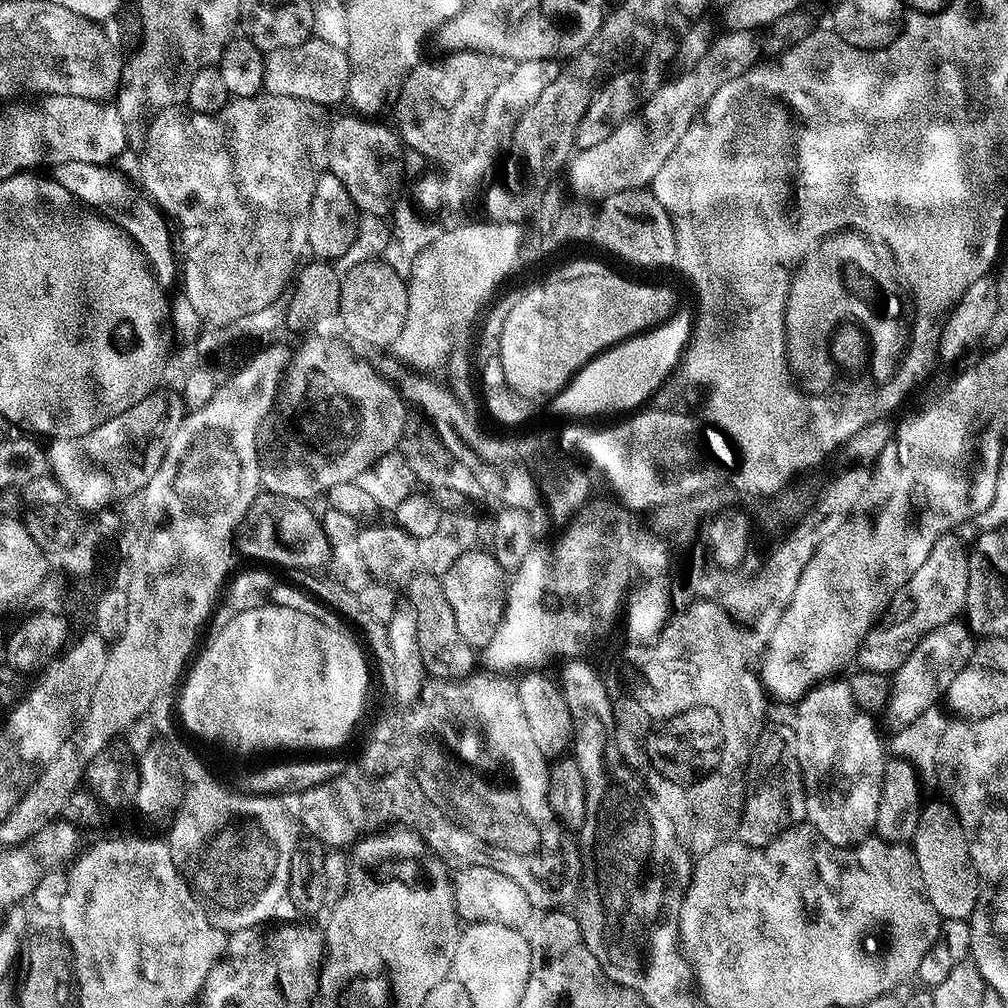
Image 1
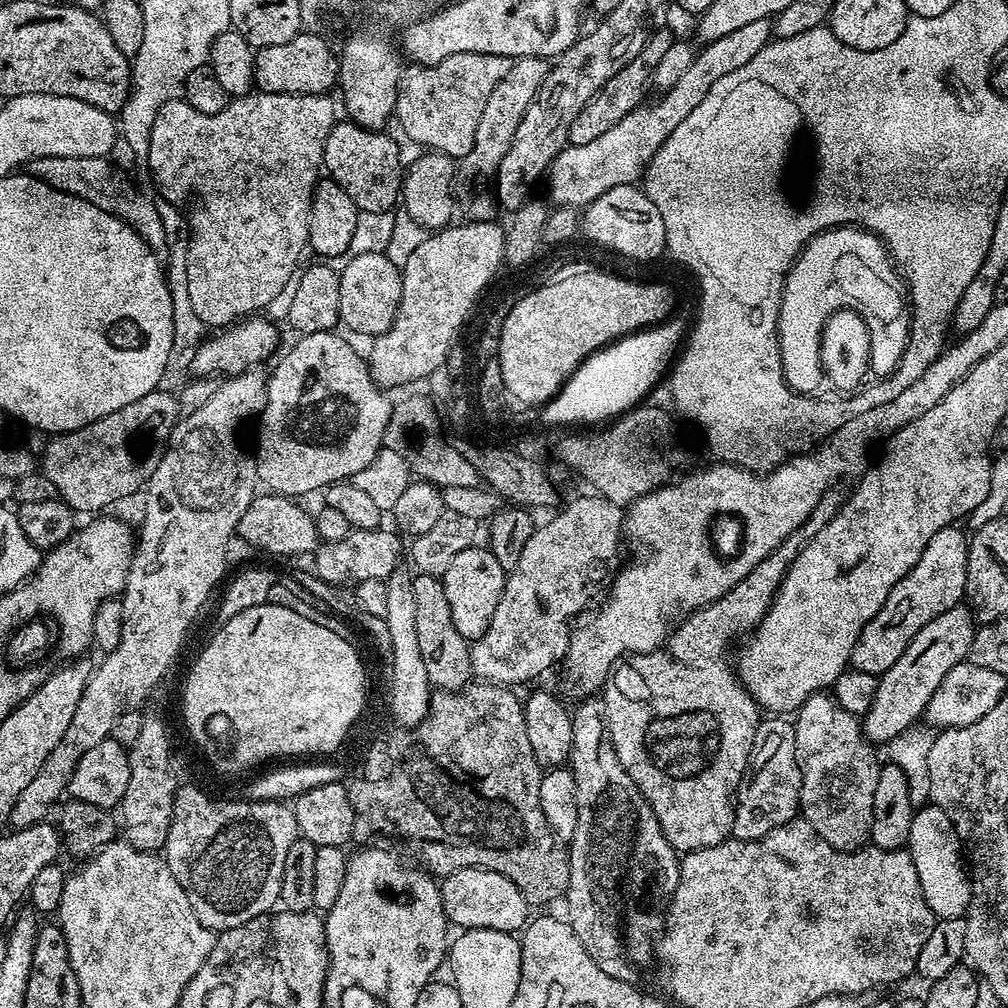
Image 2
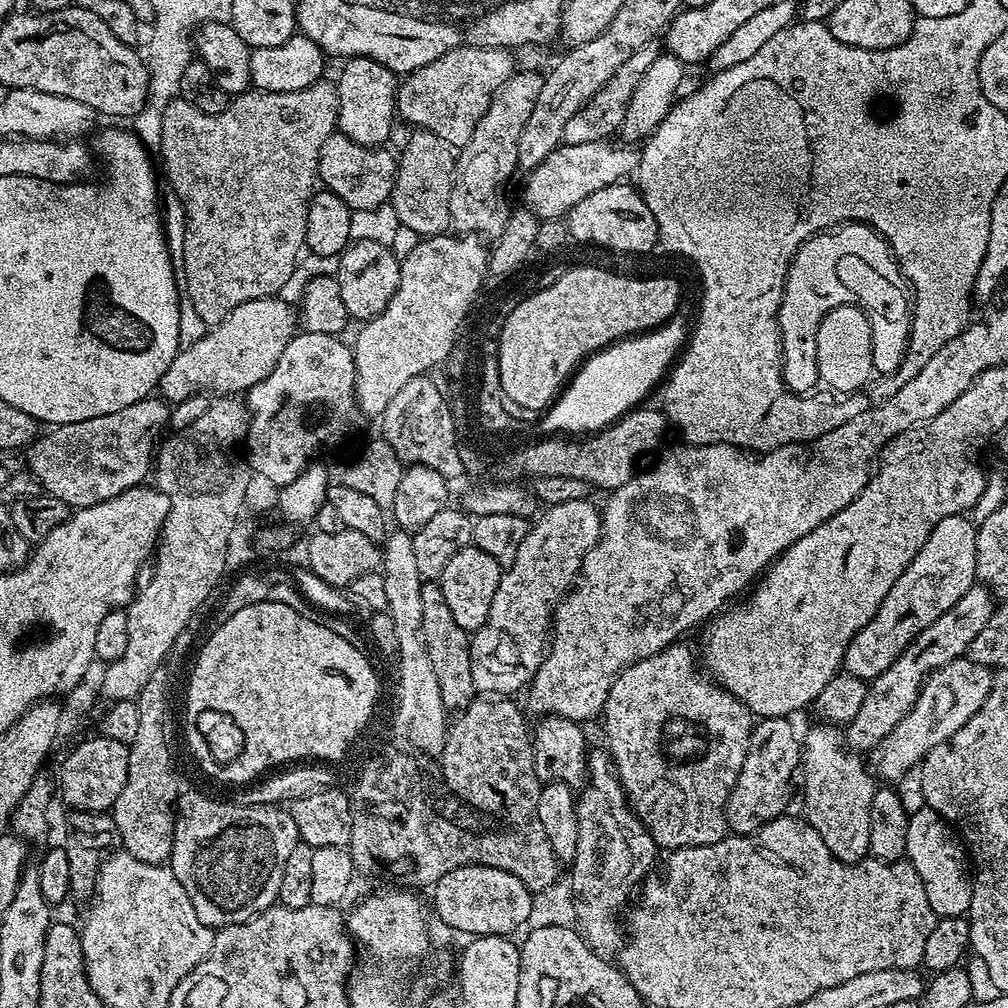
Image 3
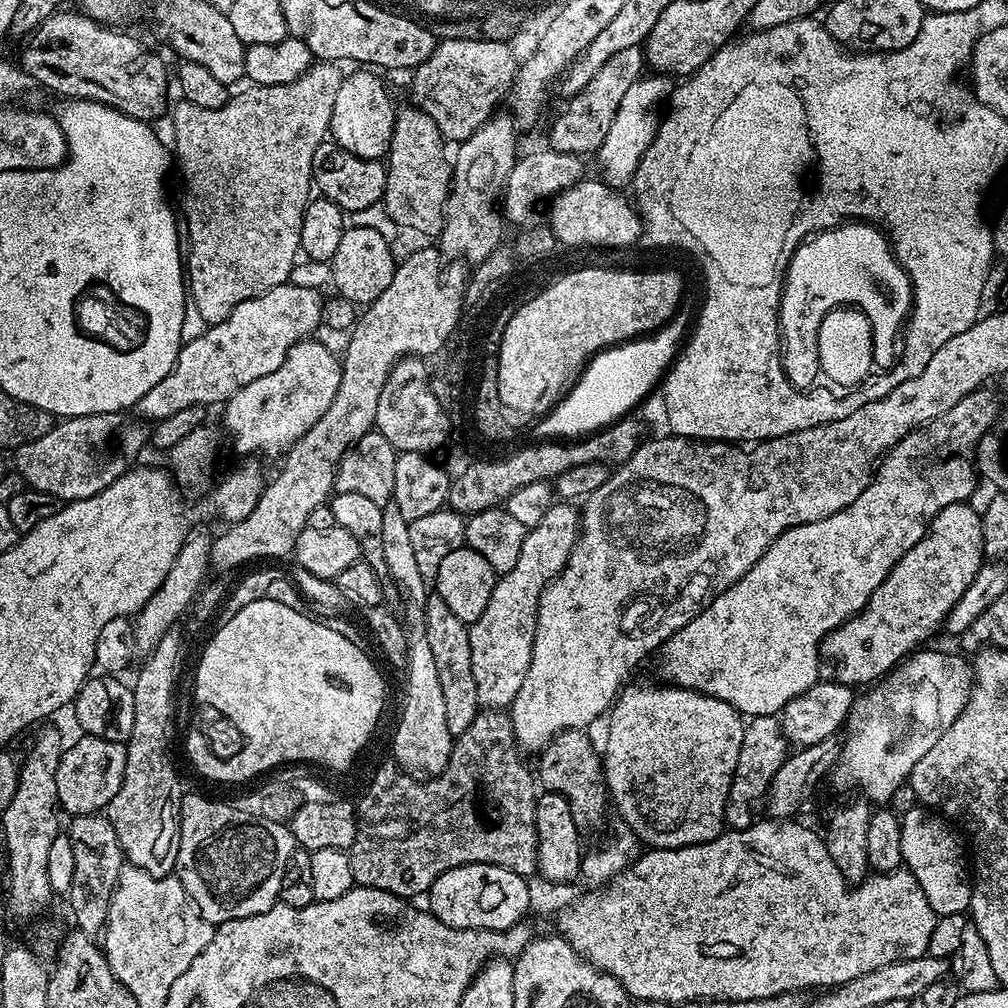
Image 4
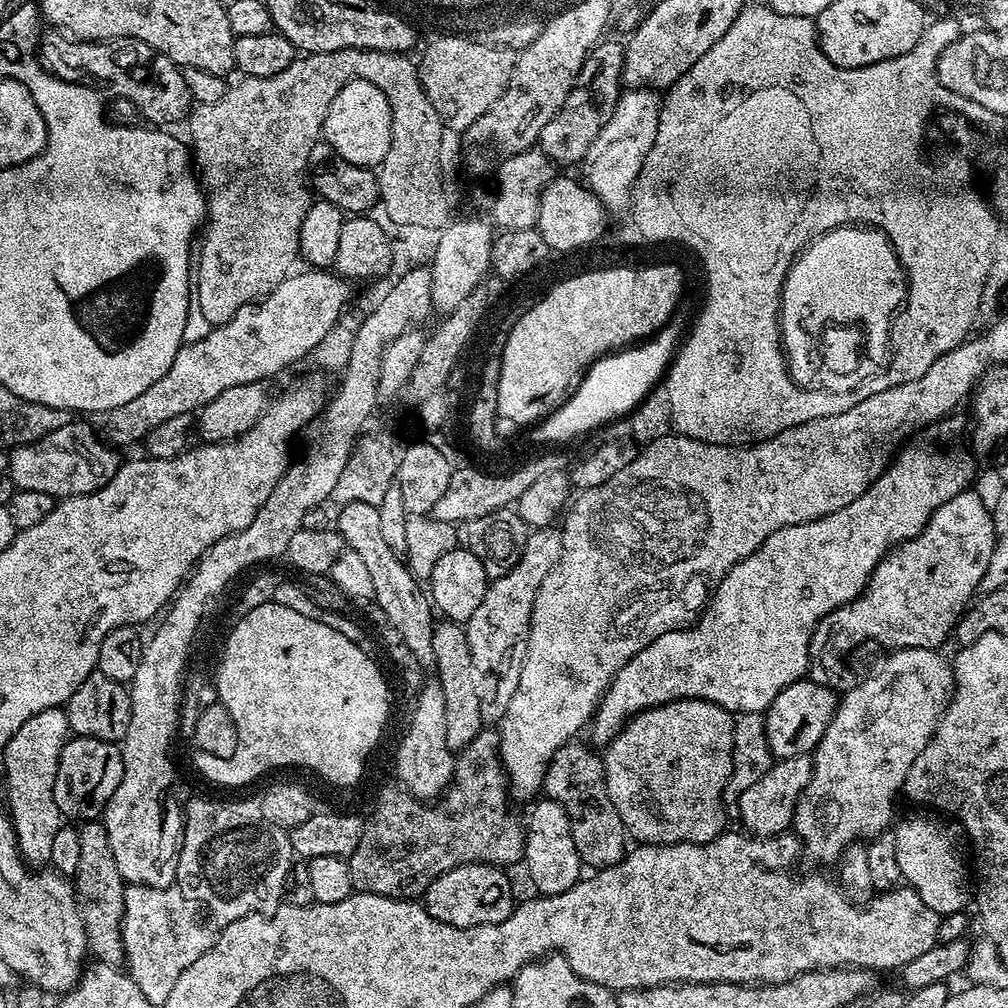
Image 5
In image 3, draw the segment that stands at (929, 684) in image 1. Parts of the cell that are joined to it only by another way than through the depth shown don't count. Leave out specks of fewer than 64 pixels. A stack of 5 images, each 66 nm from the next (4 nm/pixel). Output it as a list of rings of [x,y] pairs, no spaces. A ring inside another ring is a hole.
[[[983,583],[973,584],[942,618],[938,618],[922,634],[916,636],[914,642],[902,650],[900,657],[889,666],[883,674],[870,681],[870,687],[858,714],[846,725],[846,744],[851,751],[857,754],[869,753],[879,742],[902,722],[902,718],[912,709],[918,698],[921,686],[928,675],[936,672],[942,666],[961,659],[967,653],[970,642],[978,638],[978,630],[986,626],[992,617],[994,597]]]

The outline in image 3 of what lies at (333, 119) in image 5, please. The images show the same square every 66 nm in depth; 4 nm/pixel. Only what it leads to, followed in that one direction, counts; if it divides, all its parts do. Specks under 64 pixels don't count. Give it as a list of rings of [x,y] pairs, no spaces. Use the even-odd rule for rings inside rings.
[[[354,56],[340,72],[340,80],[336,84],[338,101],[338,128],[346,138],[358,142],[367,148],[387,145],[392,136],[392,123],[397,123],[396,90],[397,73],[386,66],[366,58]]]

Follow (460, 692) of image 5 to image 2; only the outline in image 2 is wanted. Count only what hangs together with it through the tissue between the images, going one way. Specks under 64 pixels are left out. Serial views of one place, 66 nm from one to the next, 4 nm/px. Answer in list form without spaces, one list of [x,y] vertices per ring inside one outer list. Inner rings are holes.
[[[413,575],[414,603],[418,605],[418,650],[426,666],[428,683],[442,692],[459,692],[473,679],[470,641],[462,638],[454,627],[450,605],[446,599],[444,582],[438,576]]]

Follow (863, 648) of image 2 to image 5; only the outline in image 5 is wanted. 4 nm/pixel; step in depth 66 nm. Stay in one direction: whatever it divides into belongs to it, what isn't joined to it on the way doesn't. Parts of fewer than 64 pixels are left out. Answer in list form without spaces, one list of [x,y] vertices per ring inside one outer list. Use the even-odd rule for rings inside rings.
[[[975,490],[959,492],[954,498],[950,498],[950,502],[938,506],[936,513],[928,519],[928,524],[913,540],[895,545],[878,562],[874,574],[868,579],[867,588],[857,600],[837,608],[812,631],[812,641],[808,647],[810,679],[840,694],[849,692],[857,684],[858,675],[856,676],[855,670],[850,665],[843,664],[843,650],[832,645],[839,642],[840,636],[852,644],[864,644],[872,636],[873,642],[881,644],[884,650],[939,649],[939,644],[947,636],[949,639],[953,635],[957,620],[964,615],[970,601],[977,595],[982,574],[986,574],[986,566],[990,562],[990,554],[994,554],[997,539],[991,511],[983,505]]]

